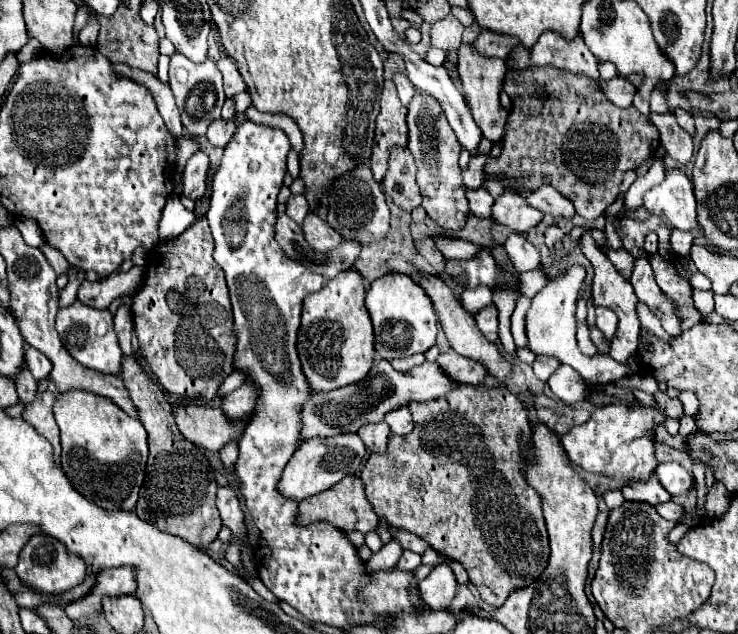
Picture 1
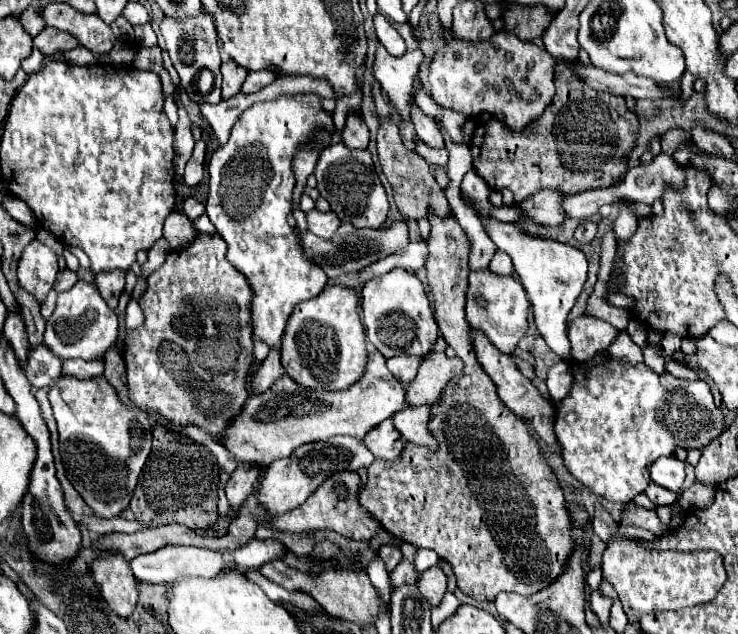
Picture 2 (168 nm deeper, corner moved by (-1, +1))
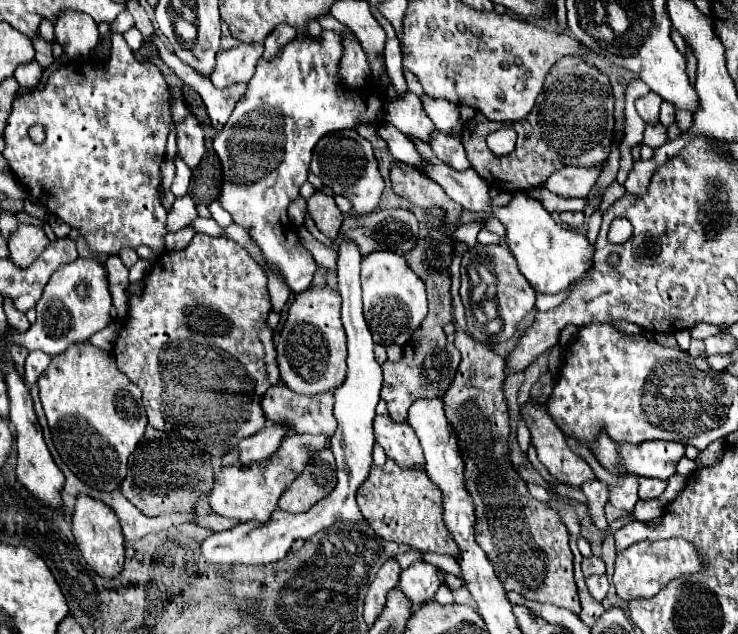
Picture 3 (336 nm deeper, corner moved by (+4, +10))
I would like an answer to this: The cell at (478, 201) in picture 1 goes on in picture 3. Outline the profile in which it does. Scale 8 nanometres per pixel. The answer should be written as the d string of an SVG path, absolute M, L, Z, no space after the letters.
M541 188L541 190L535 190L537 192L537 198L541 200L541 204L549 210L549 212L563 212L563 210L583 210L587 200L583 198L565 198L565 196L559 196L555 192L549 192L547 188Z

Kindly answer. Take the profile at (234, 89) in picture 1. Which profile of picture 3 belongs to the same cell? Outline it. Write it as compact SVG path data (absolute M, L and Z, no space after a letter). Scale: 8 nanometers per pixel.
M263 42L259 44L239 44L217 54L215 68L211 72L211 82L217 88L227 88L237 82L249 82L253 76L257 58L263 54Z

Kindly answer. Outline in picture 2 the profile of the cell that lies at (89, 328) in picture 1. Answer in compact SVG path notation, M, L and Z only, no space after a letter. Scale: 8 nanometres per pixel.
M78 281L70 291L58 295L54 315L46 321L44 343L60 359L80 357L84 361L102 361L106 351L116 343L118 337L118 317L106 307L104 299L98 295L96 287L86 281Z

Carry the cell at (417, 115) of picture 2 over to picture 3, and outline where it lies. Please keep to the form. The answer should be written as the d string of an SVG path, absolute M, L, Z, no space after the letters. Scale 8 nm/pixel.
M433 134L431 150L433 150L433 154L443 164L447 164L447 166L451 166L455 170L467 170L467 168L471 168L471 164L469 164L469 160L465 156L465 150L463 150L459 138L445 136L445 134Z

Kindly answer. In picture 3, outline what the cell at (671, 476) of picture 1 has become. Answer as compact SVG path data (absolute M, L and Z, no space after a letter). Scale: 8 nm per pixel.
M605 430L597 434L593 440L593 456L599 460L599 464L613 472L613 474L633 474L639 478L659 478L667 480L669 476L675 474L677 462L685 456L685 446L679 442L669 442L669 440L649 440L641 444L629 444L629 442L613 442Z

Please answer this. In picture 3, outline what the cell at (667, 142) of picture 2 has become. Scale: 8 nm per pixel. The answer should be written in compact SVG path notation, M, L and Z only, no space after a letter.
M649 92L641 98L635 100L635 108L639 112L639 116L645 120L645 122L659 122L659 104L663 100L657 98L653 92Z

